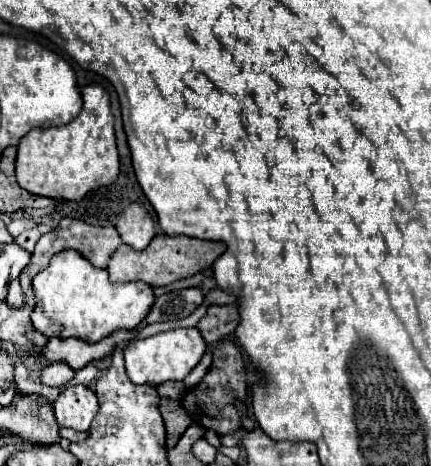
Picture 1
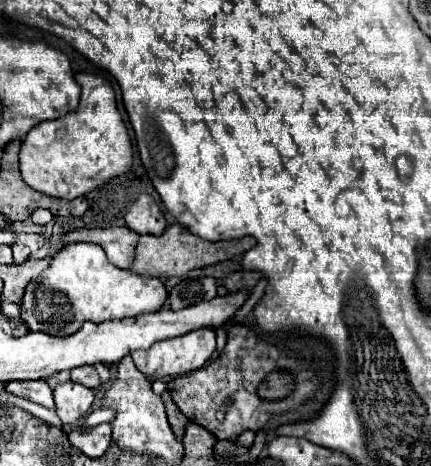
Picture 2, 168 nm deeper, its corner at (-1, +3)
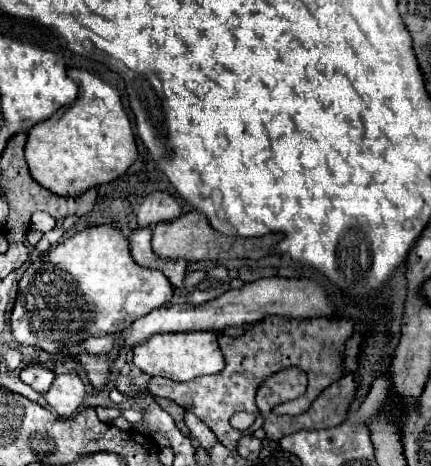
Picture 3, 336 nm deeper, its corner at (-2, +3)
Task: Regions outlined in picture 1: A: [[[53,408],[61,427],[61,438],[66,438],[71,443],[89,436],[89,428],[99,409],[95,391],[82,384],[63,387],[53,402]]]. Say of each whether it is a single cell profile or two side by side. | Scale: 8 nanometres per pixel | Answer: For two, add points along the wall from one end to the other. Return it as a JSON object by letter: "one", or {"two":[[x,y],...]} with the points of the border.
{"A":{"two":[[61,427],[65,426],[88,431]]}}

